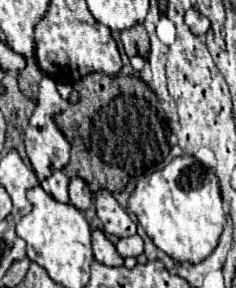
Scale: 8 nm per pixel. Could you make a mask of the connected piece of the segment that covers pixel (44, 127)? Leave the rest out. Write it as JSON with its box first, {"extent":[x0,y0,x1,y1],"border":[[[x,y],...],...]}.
{"extent":[25,78,69,180],"border":[[[43,78],[41,84],[39,84],[39,96],[37,96],[37,108],[33,112],[33,116],[29,118],[29,126],[25,130],[25,150],[27,150],[27,156],[33,164],[33,170],[37,174],[39,180],[51,176],[51,172],[55,170],[61,170],[67,162],[69,162],[69,142],[67,138],[63,136],[63,132],[59,130],[59,126],[55,124],[53,116],[67,110],[69,108],[69,102],[63,100],[55,88],[55,82],[51,78]]]}

